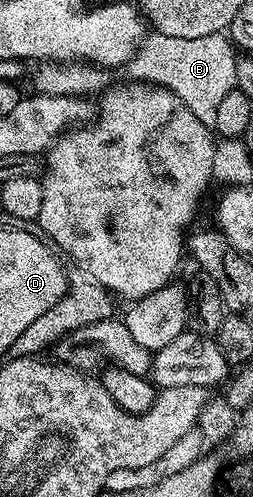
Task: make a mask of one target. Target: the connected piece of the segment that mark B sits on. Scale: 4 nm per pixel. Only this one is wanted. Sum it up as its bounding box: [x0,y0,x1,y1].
[130,33,237,126]

